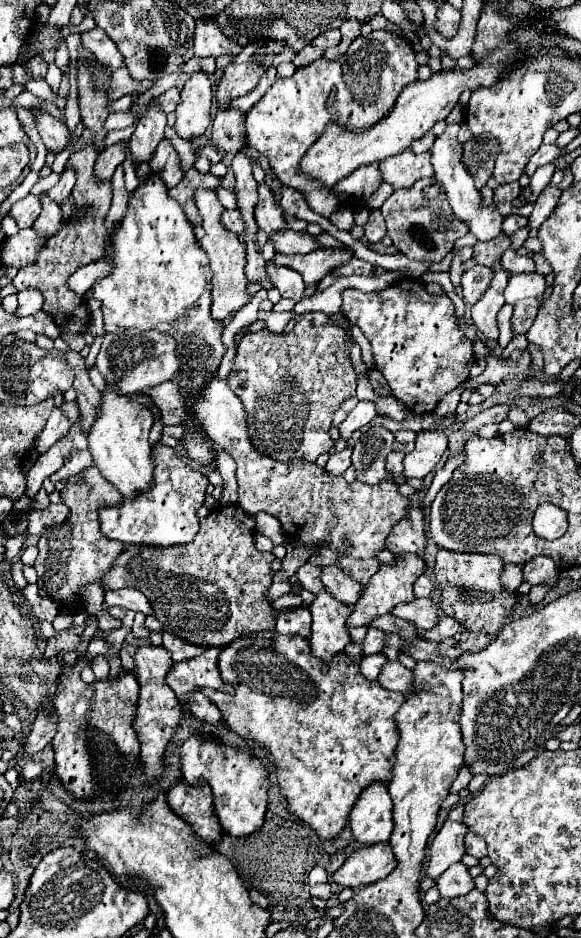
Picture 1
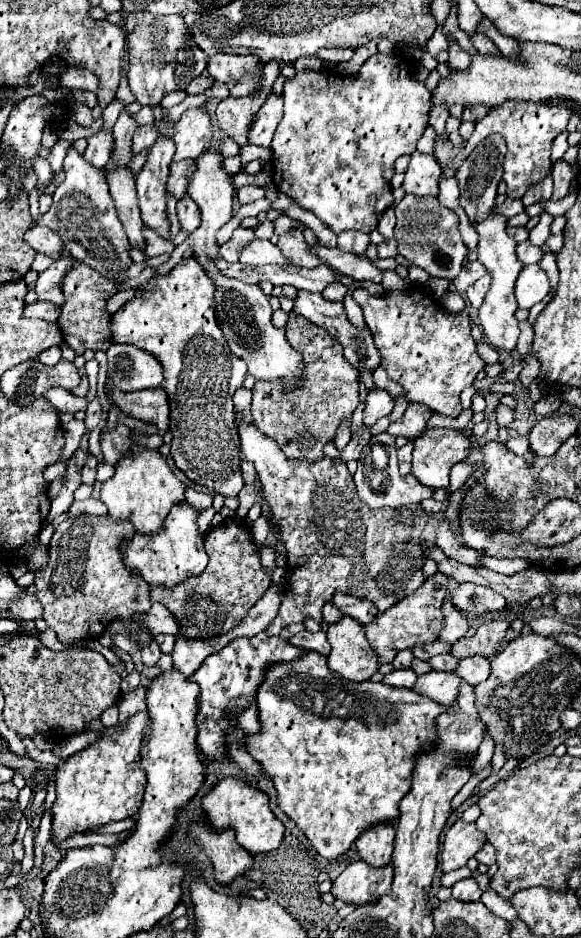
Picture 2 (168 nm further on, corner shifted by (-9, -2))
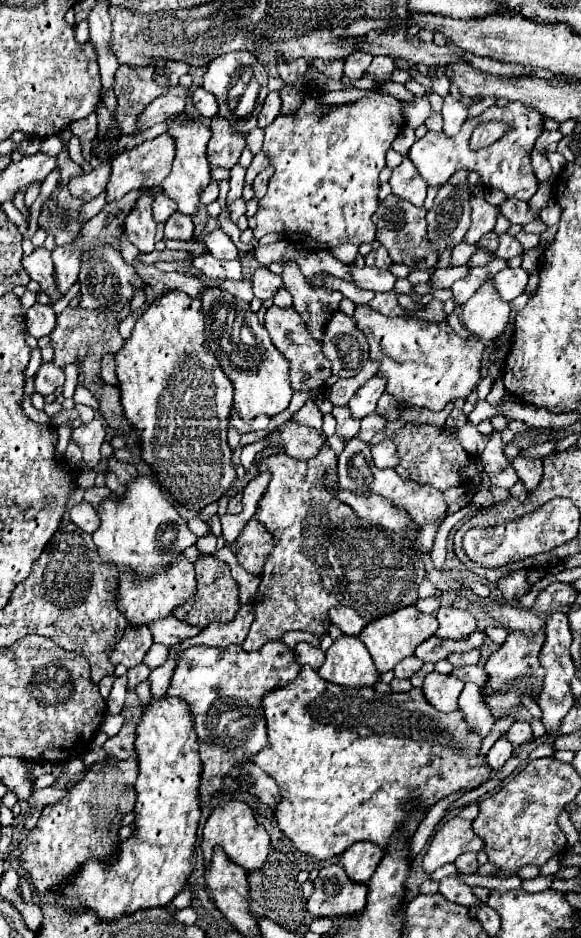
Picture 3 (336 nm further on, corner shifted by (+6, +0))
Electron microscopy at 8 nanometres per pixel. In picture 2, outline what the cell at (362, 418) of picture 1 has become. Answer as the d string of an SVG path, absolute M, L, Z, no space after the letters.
M383 389L371 391L371 393L367 395L365 419L363 419L363 423L365 423L367 427L375 425L381 417L385 417L385 415L391 413L393 405L395 405L395 403L393 403L393 397L391 397L387 391L383 391Z

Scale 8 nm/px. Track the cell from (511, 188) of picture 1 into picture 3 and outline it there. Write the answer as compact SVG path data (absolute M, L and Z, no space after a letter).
M470 197L470 207L472 207L472 225L464 237L464 243L476 245L482 235L494 229L496 217L498 217L498 207L490 205L484 197Z

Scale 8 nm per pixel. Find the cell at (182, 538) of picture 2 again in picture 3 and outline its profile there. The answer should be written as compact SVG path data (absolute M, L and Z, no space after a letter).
M180 555L176 565L168 569L168 573L160 573L160 577L152 577L152 581L144 581L144 585L120 585L118 583L118 593L120 593L120 609L132 629L138 627L150 627L152 623L166 619L184 605L188 599L196 595L196 577L194 577L194 565Z

